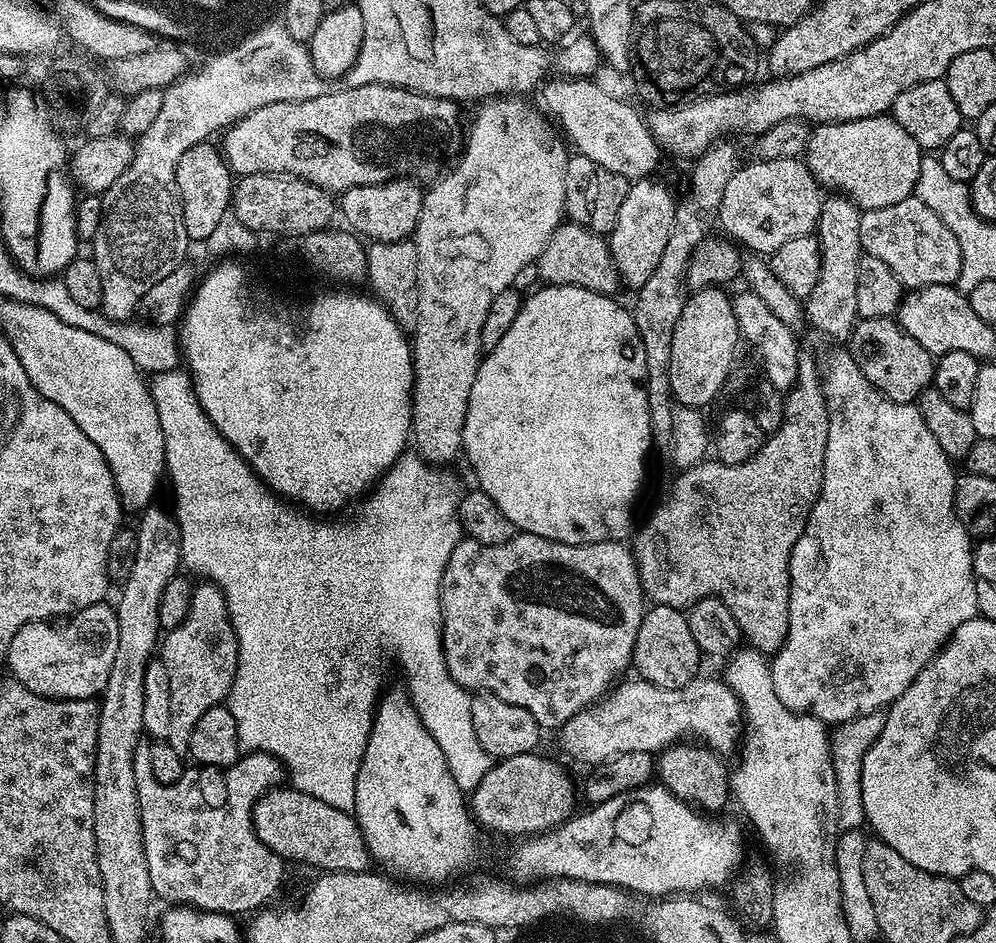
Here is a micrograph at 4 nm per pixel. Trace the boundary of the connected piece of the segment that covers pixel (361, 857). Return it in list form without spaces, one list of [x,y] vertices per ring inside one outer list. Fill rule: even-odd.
[[[291,786],[271,788],[252,811],[254,830],[260,841],[285,861],[297,860],[325,872],[367,872],[370,868],[368,847],[355,815],[302,794]]]

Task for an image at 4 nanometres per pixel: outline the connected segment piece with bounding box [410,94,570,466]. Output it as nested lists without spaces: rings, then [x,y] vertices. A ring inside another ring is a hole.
[[[509,94],[507,96],[498,96],[489,98],[475,105],[476,113],[472,116],[472,125],[468,128],[468,137],[464,140],[464,153],[460,156],[460,161],[452,169],[445,171],[431,185],[432,189],[424,192],[424,201],[422,202],[422,214],[418,218],[418,226],[414,233],[414,243],[418,250],[418,322],[414,329],[414,335],[411,337],[412,345],[412,369],[414,378],[412,379],[412,435],[415,451],[423,460],[427,460],[433,466],[451,465],[451,460],[455,456],[461,455],[464,447],[462,430],[466,426],[466,406],[470,402],[470,386],[474,386],[474,378],[478,374],[478,366],[482,359],[482,326],[488,317],[490,306],[502,290],[513,287],[517,282],[516,279],[523,274],[524,268],[531,269],[539,260],[542,250],[550,242],[550,238],[560,228],[562,221],[566,216],[564,203],[566,202],[566,174],[568,173],[569,149],[565,141],[552,133],[553,125],[542,115],[539,107],[531,108],[527,104],[525,97],[520,94]]]

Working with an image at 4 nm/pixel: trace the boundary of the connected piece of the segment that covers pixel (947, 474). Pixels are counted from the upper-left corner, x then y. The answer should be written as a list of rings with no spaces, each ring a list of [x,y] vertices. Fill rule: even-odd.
[[[841,350],[828,356],[828,365],[822,368],[822,387],[828,411],[828,437],[826,438],[826,458],[824,459],[824,477],[818,498],[808,515],[806,526],[794,542],[794,550],[788,563],[790,578],[790,622],[782,646],[771,657],[774,694],[786,706],[795,712],[805,712],[818,718],[826,726],[848,723],[862,715],[887,709],[918,678],[923,668],[936,657],[936,653],[951,640],[954,630],[962,622],[972,620],[978,615],[978,594],[976,593],[976,575],[972,569],[974,540],[967,524],[962,523],[954,510],[957,469],[952,469],[953,461],[938,446],[938,438],[930,434],[926,427],[926,418],[922,418],[915,403],[899,404],[882,395],[868,381],[866,374],[858,370],[851,352]]]

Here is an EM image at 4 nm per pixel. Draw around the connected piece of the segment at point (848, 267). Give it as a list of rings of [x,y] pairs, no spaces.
[[[832,194],[820,206],[818,239],[820,242],[820,269],[814,290],[802,304],[802,312],[820,332],[840,342],[847,341],[858,323],[858,262],[860,247],[860,213],[856,203],[843,194]]]

